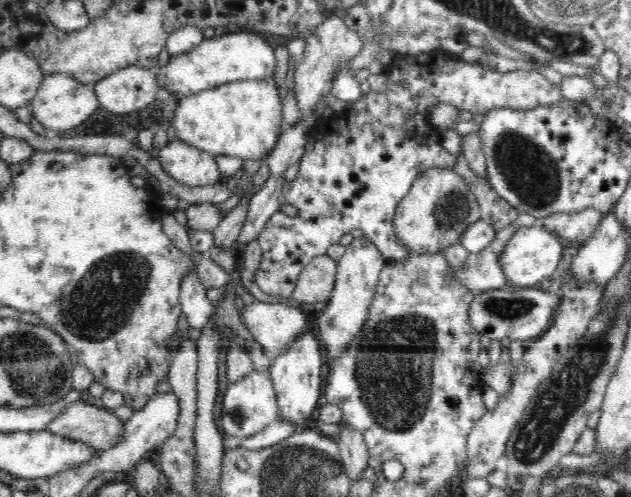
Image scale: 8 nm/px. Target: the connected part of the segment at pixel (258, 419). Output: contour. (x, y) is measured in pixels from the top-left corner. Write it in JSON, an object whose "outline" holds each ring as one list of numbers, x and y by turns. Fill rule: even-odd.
{"outline":[[252,371,240,381,229,383,222,399,220,427,225,434,240,440,263,431,271,422,280,418,276,390,268,371]]}

